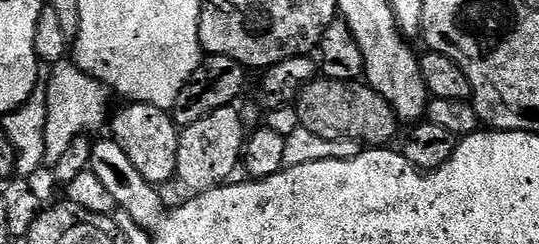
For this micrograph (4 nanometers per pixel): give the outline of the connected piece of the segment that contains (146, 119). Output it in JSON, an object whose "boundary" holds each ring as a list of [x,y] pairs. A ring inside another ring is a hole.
{"boundary":[[[132,102],[124,105],[119,115],[109,122],[110,137],[129,156],[133,168],[145,176],[145,180],[156,188],[163,188],[166,182],[175,182],[177,178],[177,150],[179,148],[180,127],[170,113],[153,104]]]}

